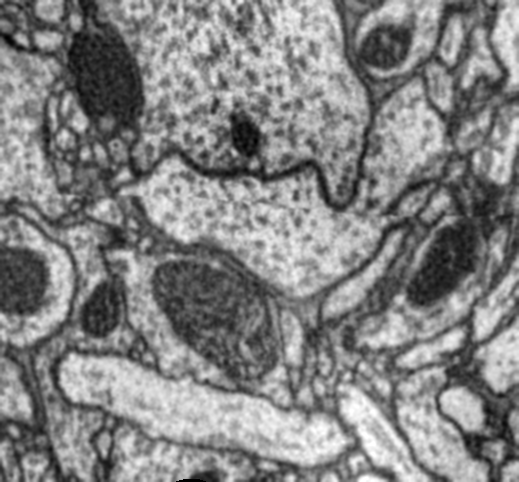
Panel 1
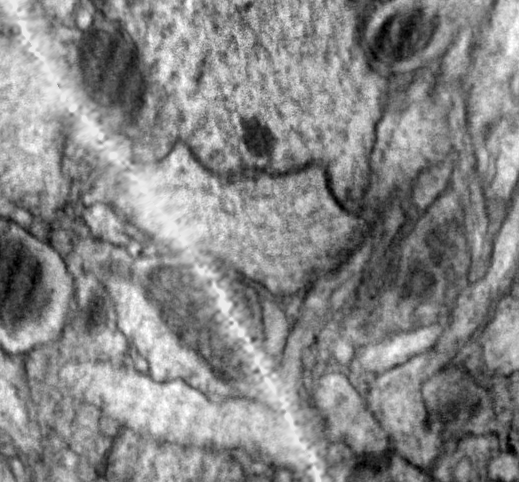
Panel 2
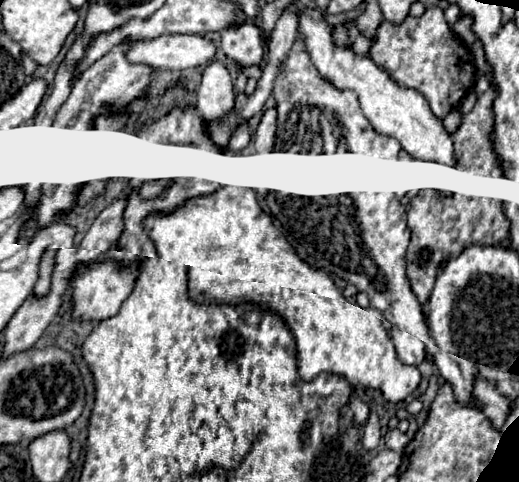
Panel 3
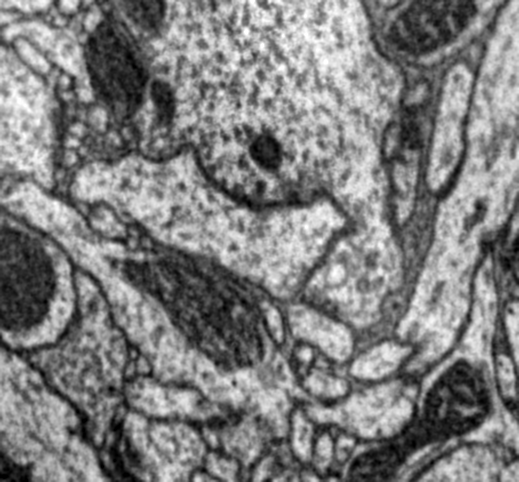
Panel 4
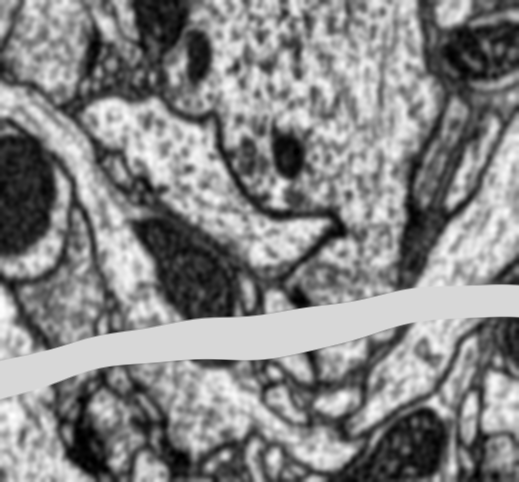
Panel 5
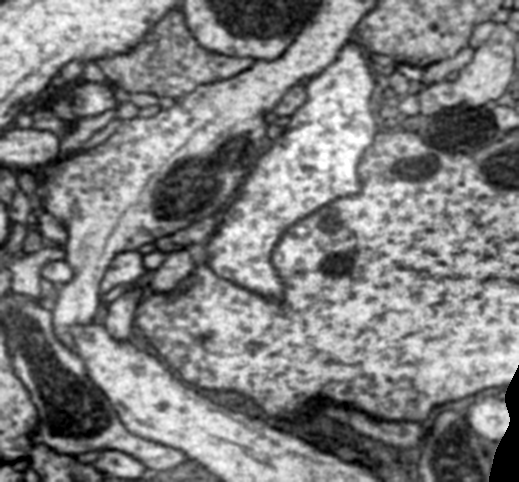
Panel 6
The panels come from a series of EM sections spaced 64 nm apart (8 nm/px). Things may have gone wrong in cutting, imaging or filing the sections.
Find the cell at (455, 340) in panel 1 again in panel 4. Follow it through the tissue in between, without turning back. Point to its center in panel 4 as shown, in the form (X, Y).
(384, 361)

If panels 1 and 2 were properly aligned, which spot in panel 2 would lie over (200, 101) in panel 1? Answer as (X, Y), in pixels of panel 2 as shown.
(208, 96)

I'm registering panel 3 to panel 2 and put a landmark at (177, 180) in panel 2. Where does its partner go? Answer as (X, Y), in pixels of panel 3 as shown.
(322, 339)

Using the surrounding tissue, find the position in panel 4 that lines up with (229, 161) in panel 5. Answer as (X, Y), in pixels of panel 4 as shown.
(213, 178)

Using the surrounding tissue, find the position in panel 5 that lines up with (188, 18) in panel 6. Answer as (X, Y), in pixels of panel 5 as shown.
(30, 280)

